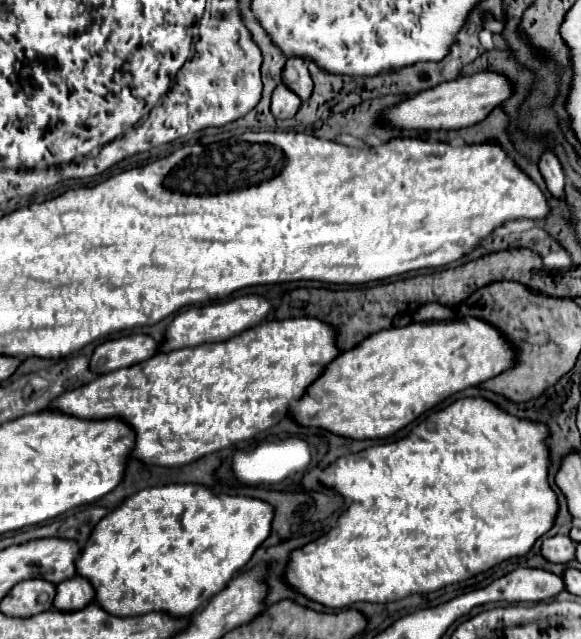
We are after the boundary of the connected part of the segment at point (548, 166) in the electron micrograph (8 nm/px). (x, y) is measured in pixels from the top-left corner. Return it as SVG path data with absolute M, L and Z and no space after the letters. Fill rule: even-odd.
M544 151L540 157L540 173L546 179L548 191L554 197L564 197L564 173L562 173L562 165L558 161L558 157L552 151Z

